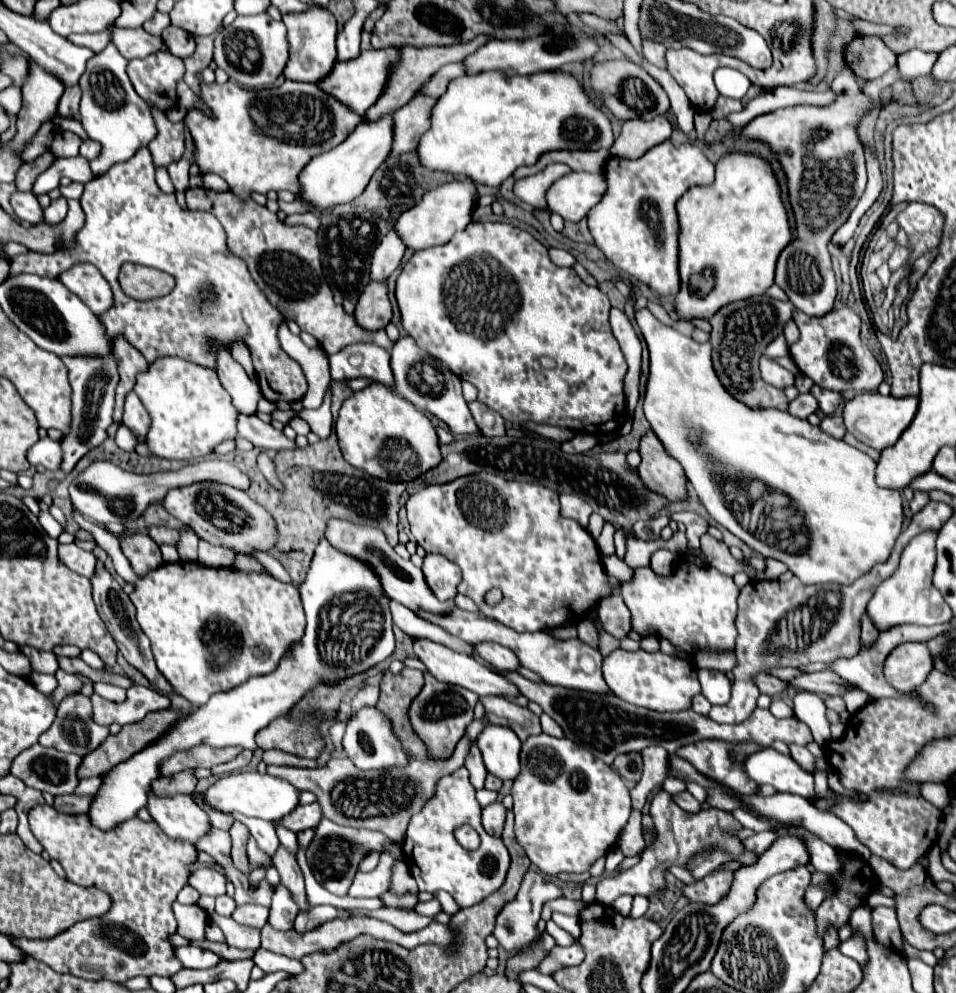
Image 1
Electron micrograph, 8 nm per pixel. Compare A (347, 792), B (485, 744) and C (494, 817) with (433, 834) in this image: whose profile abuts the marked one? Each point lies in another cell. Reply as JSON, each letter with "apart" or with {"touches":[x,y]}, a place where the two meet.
{"A":{"touches":[428,800]},"B":"apart","C":{"touches":[484,828]}}

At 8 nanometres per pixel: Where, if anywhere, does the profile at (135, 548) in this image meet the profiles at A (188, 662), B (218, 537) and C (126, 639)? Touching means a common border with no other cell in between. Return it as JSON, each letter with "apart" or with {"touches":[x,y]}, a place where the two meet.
{"A":{"touches":[129,561]},"B":"apart","C":"apart"}

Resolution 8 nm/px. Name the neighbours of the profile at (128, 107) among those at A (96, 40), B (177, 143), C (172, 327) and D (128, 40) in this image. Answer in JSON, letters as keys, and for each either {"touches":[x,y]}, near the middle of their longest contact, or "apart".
{"A":{"touches":[103,49]},"B":{"touches":[155,126]},"C":{"touches":[121,162]},"D":{"touches":[119,51]}}

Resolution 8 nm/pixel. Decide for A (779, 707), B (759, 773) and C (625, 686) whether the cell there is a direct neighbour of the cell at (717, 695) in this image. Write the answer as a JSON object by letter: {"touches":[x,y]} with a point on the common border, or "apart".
{"A":"apart","B":"apart","C":{"touches":[699,681]}}

